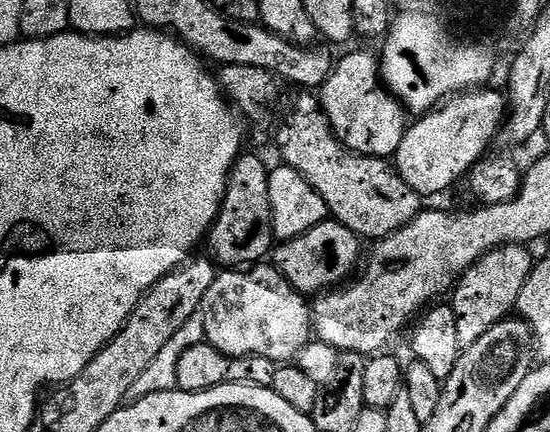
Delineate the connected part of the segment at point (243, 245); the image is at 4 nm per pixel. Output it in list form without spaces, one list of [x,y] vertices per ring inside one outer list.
[[[239,156],[230,170],[226,197],[204,241],[205,248],[210,248],[208,253],[215,266],[226,271],[241,271],[265,262],[276,245],[272,231],[272,207],[268,199],[270,169],[260,158],[246,156]]]

